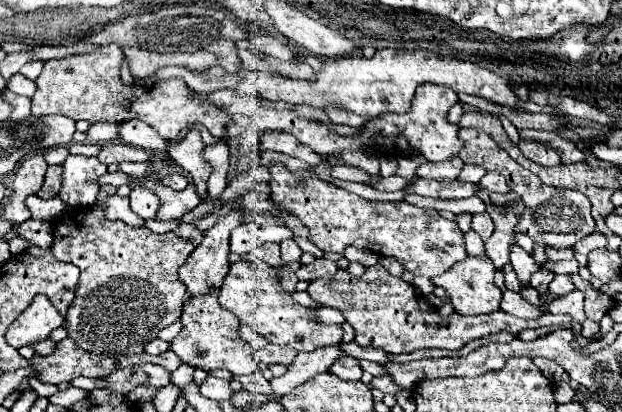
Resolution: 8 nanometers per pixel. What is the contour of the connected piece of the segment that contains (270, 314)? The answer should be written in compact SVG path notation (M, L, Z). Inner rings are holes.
M247 261L231 263L219 291L219 303L223 309L231 311L241 323L247 323L257 333L261 333L267 341L277 345L289 345L297 353L315 351L327 345L339 345L343 337L341 325L323 325L315 321L313 313L307 307L297 305L291 299L291 293L285 293L275 277L253 269Z

